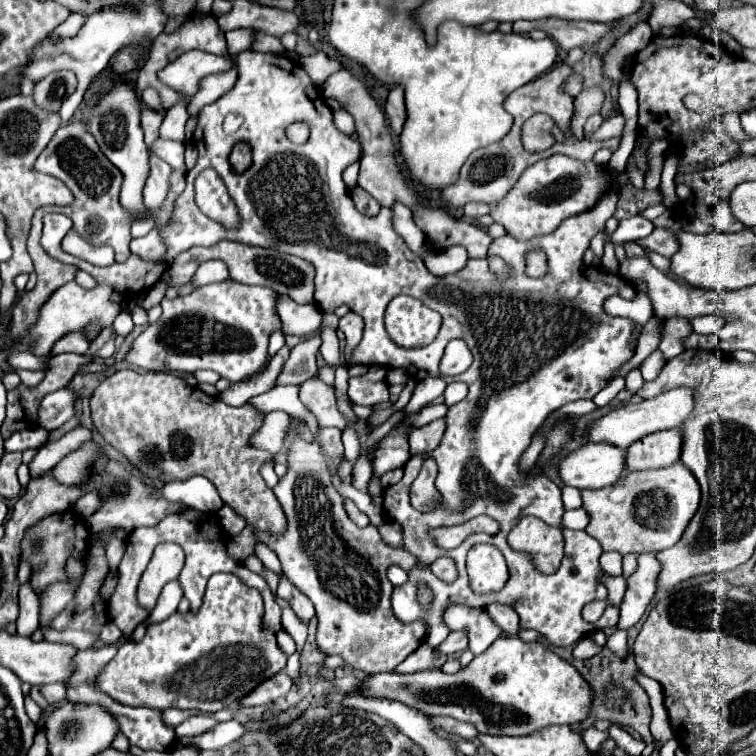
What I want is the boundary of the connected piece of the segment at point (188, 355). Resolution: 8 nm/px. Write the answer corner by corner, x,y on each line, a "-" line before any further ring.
224,281
214,285
204,285
192,295
162,299
162,317
156,323
150,323
132,343
132,349
126,353
124,361
146,371
178,371
194,373
198,369
212,369
224,379
238,383
246,381
252,375
260,373
268,361
268,335
274,329
280,329
280,319
276,315
276,293
268,287
248,287
236,281

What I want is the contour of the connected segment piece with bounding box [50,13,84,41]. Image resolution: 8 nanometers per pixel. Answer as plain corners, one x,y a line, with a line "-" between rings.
72,13
60,27
56,27
54,31
52,31
52,41
56,41
56,39
62,39
62,37
74,37
78,31
80,31
80,27
84,25
84,15
76,15
76,13

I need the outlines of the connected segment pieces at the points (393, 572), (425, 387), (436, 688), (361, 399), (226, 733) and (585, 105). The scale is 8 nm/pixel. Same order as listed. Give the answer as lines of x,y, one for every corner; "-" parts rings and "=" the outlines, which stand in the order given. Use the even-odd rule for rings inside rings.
392,565
390,569
388,569
388,579
392,581
392,585
404,585
406,583
406,579
408,579
408,573
400,567
400,565
=
426,377
424,381
420,381
416,391
414,391
414,395
412,395
412,399
410,399
410,403
404,407
406,415
416,413
424,405
432,403
436,397
440,397
444,393
444,389
446,389
446,383
440,377
=
491,604
488,614
508,635
498,639
488,655
478,655
456,675
442,671
422,671
420,675
376,673
364,681
364,695
388,695
410,707
420,707
428,715
468,721
488,735
528,735
546,725
576,723
588,715
592,691
582,675
542,643
526,643
518,635
519,617
509,606
-
544,663
544,667
542,667
=
370,367
366,375
348,379
348,397
358,405
388,403
388,383
384,367
=
231,720
220,722
210,731
194,737
194,739
180,739
180,745
188,745
188,743
196,743
204,750
218,750
229,745
235,740
241,738
245,733
242,723
=
592,87
592,89
584,89
576,99
574,99
574,117
572,117
572,135
576,139
584,139
582,135
582,127
586,123
586,119
592,113
598,113
604,101
604,93
600,87

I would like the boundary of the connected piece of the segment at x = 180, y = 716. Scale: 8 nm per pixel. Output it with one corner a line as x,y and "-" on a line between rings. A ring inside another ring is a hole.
166,709
166,711
164,711
164,721
166,721
168,725
176,727
180,721
188,719
190,715
210,715
210,717
212,717
212,713
204,713
204,711
182,711
182,709

